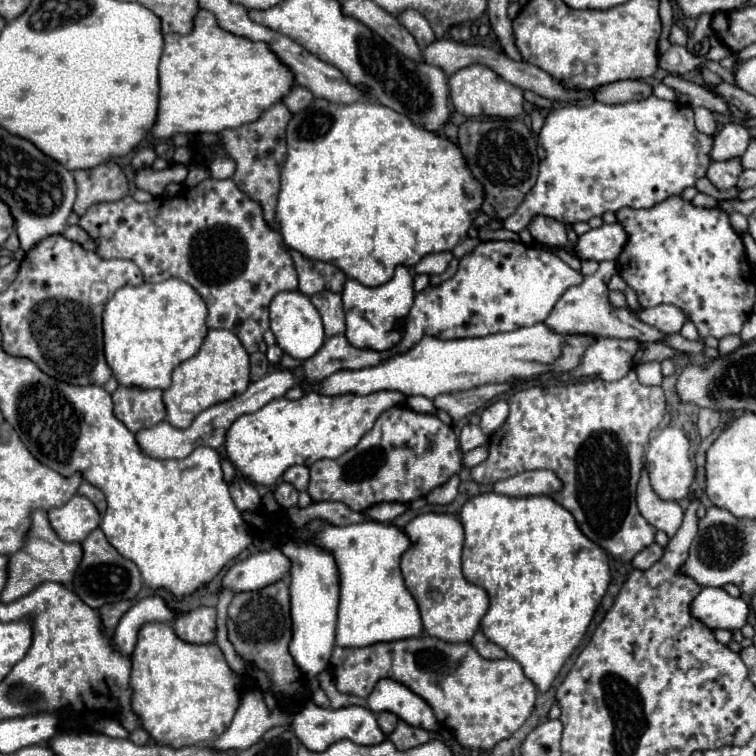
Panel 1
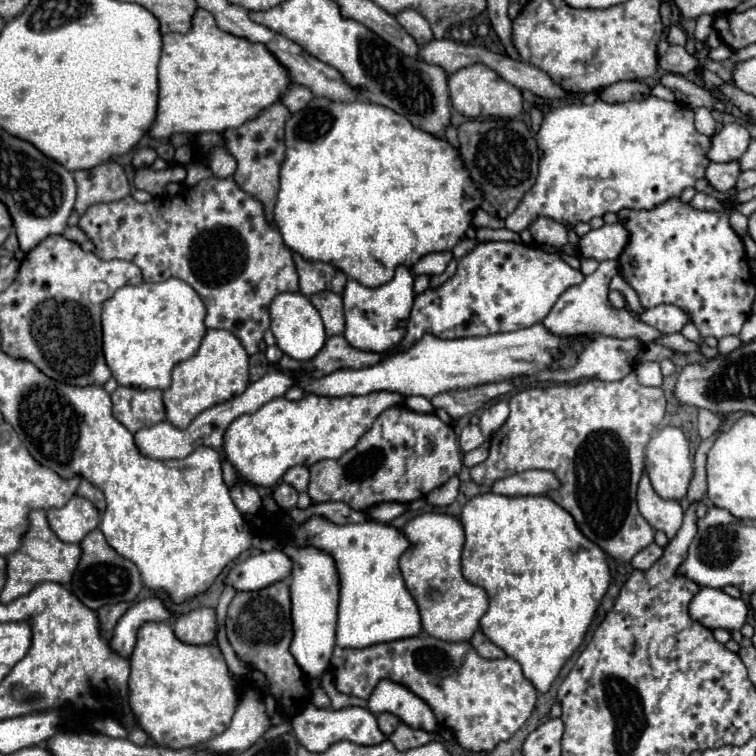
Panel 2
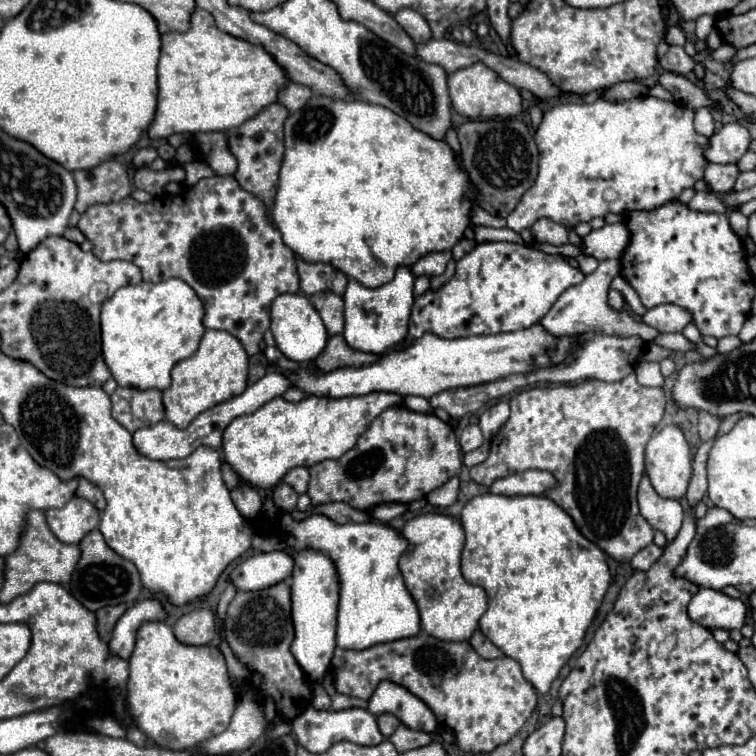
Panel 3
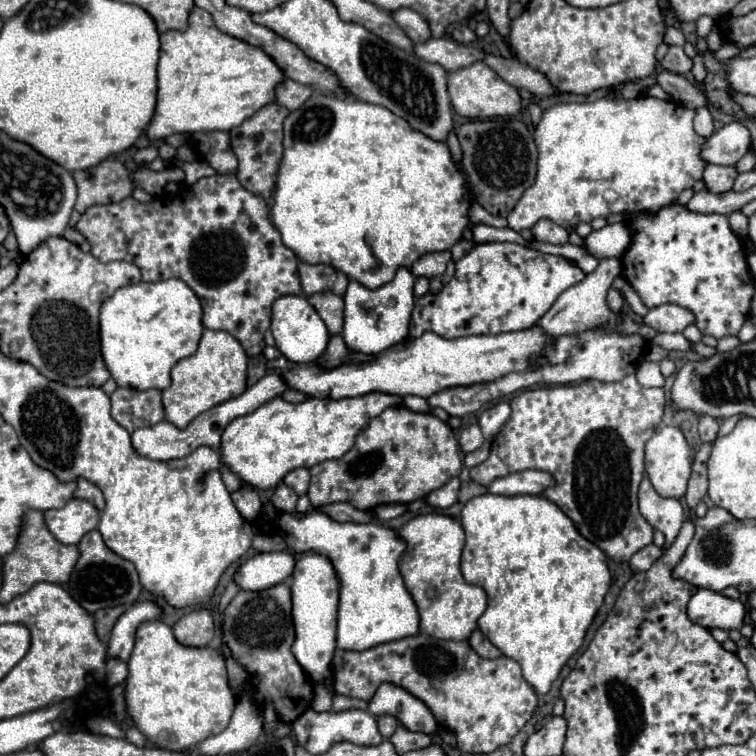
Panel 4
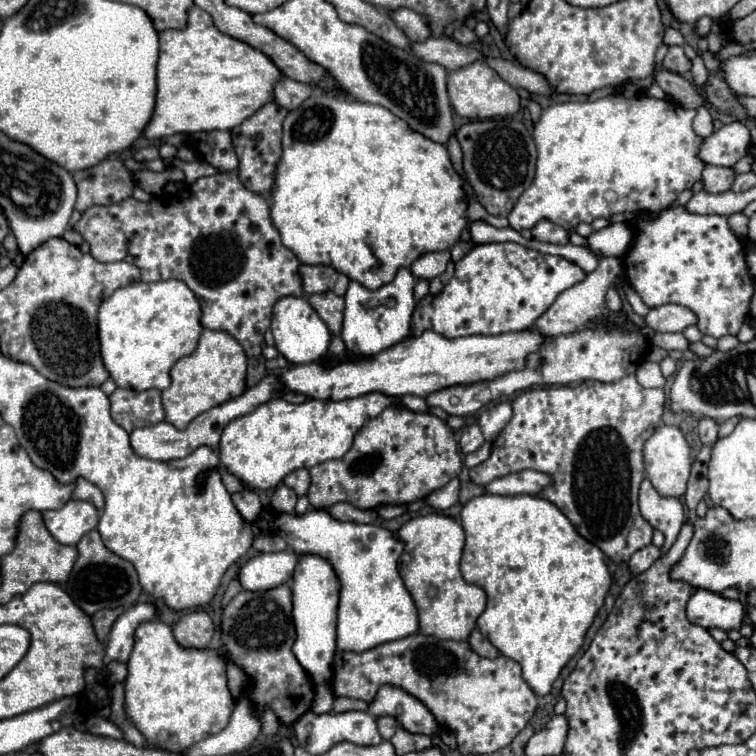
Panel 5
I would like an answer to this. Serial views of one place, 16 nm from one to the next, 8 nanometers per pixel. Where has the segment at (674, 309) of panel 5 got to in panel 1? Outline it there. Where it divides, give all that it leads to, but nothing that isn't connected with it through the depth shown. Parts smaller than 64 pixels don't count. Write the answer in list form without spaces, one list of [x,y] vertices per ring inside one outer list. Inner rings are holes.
[[[660,304],[660,306],[654,306],[654,308],[646,308],[642,312],[636,312],[636,316],[642,322],[658,328],[662,334],[680,332],[684,322],[688,320],[688,316],[680,308],[670,306],[670,304]]]

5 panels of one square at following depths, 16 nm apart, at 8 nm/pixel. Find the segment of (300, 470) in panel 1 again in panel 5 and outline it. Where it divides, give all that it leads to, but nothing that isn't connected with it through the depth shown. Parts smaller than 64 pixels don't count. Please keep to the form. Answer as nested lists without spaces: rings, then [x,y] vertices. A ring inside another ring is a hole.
[[[300,468],[284,478],[284,484],[296,492],[296,496],[306,496],[310,486],[310,474],[306,468]]]

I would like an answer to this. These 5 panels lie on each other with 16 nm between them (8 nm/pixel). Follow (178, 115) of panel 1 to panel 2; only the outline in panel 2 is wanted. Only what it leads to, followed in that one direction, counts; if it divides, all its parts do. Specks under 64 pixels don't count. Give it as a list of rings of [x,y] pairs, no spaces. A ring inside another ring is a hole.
[[[198,8],[192,16],[192,28],[186,34],[170,32],[162,36],[162,56],[158,64],[158,110],[150,136],[170,138],[176,132],[224,132],[238,128],[244,122],[256,118],[264,108],[278,102],[290,84],[290,76],[284,66],[264,48],[264,44],[252,44],[244,38],[232,36],[220,30],[214,22],[214,16],[208,10]]]

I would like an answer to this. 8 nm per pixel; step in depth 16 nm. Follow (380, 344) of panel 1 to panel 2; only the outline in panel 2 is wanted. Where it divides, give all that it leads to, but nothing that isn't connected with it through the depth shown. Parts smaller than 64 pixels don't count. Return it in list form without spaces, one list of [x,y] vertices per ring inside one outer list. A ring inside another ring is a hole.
[[[400,266],[396,268],[394,278],[378,288],[366,288],[356,280],[348,280],[342,298],[346,316],[346,342],[356,350],[382,354],[396,348],[406,334],[406,322],[414,304],[414,276],[406,266]]]

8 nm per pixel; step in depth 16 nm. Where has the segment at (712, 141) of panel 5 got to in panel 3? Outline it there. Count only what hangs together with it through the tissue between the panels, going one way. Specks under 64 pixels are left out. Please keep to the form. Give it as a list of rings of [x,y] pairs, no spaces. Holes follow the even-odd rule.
[[[724,124],[708,138],[704,158],[712,164],[736,164],[750,146],[750,132],[744,126]]]

